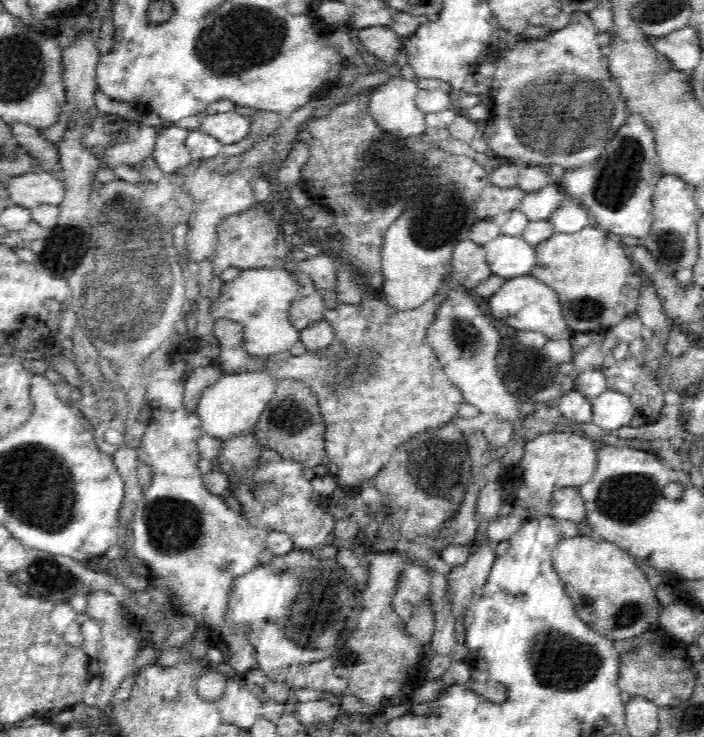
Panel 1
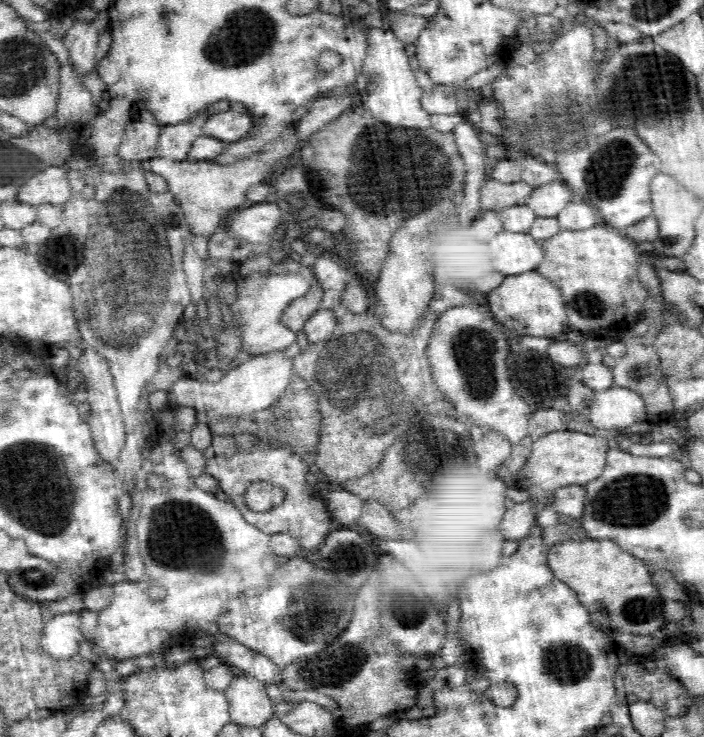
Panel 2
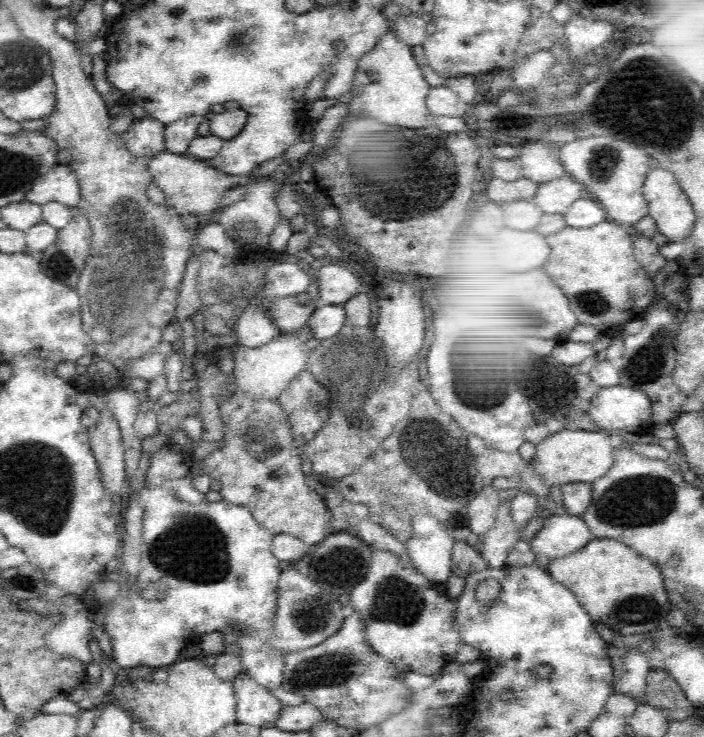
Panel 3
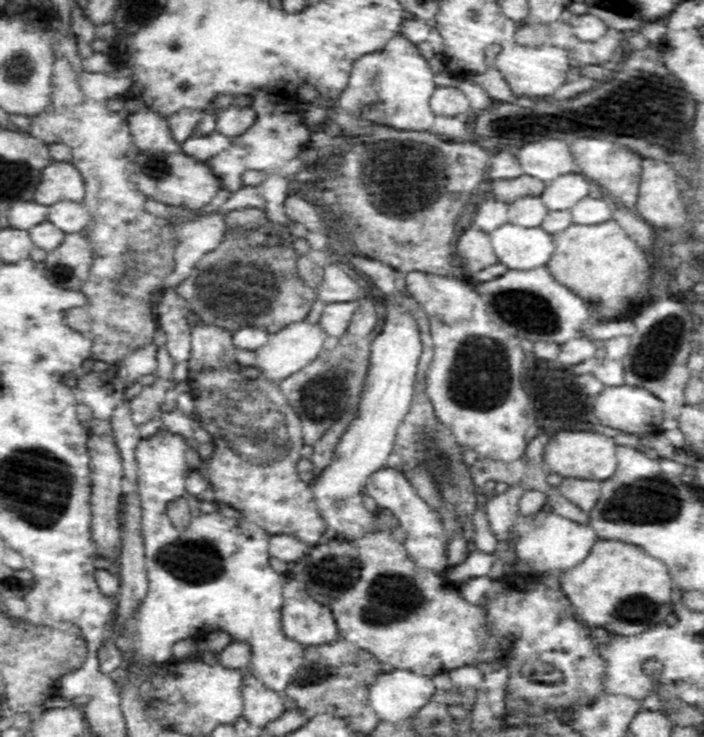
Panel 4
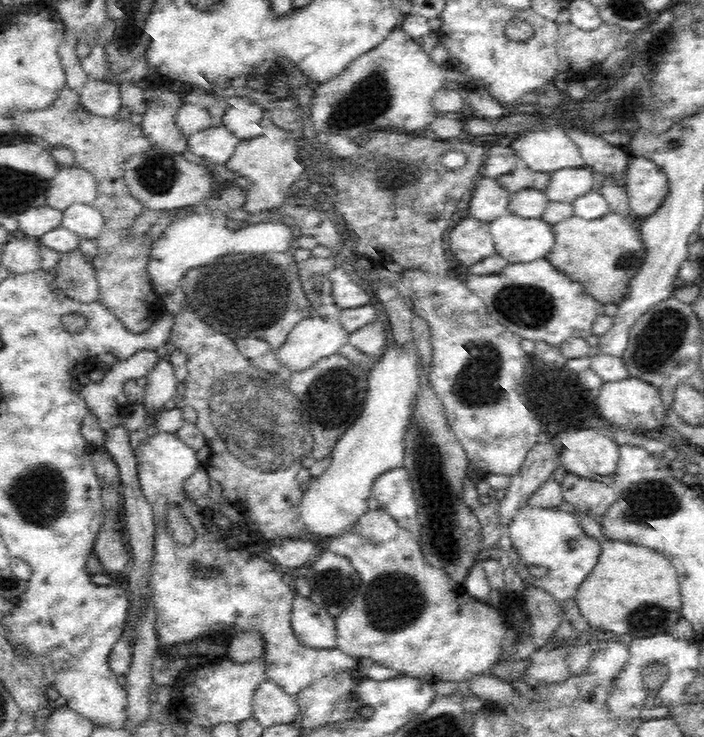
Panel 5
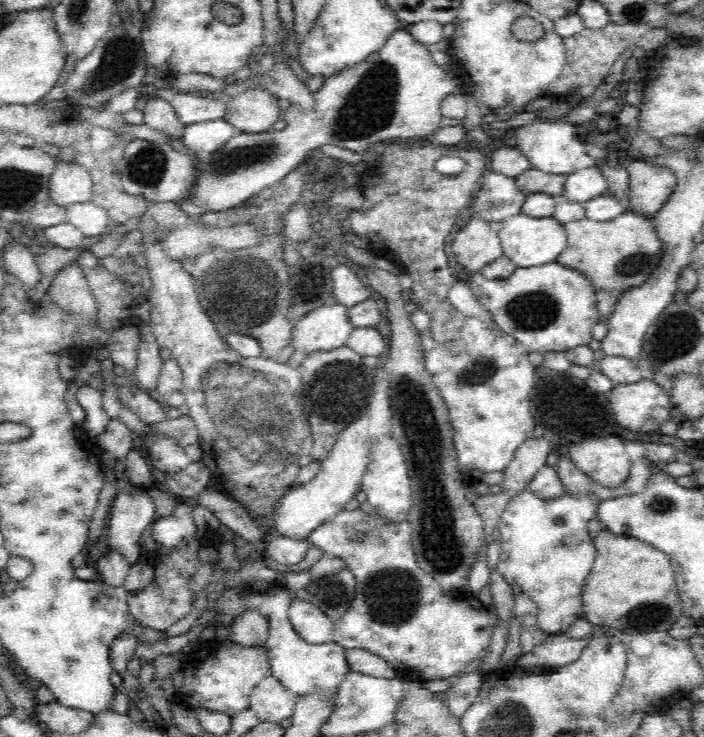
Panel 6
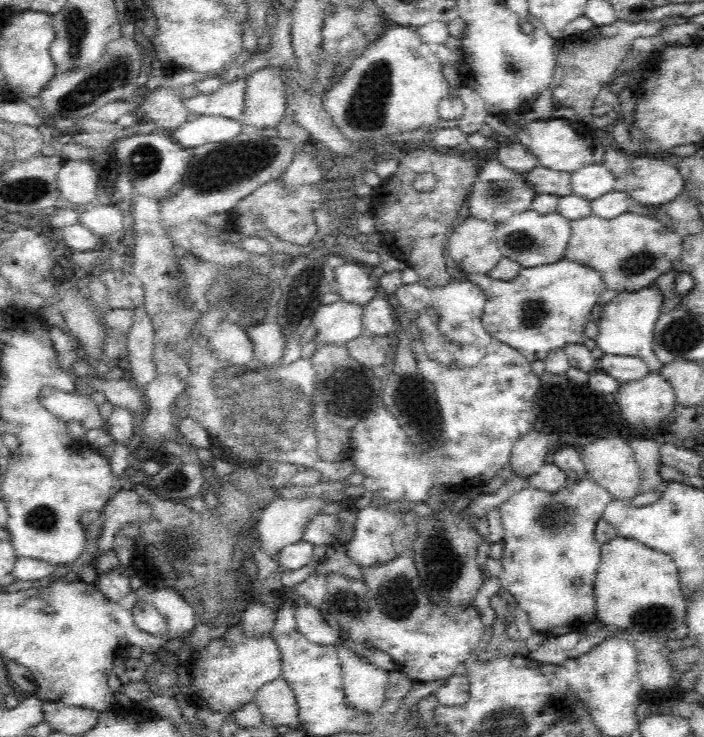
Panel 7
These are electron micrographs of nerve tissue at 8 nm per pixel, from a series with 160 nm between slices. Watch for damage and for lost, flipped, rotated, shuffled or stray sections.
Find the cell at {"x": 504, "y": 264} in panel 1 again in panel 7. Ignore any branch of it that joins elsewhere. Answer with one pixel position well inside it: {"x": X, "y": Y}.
{"x": 534, "y": 240}

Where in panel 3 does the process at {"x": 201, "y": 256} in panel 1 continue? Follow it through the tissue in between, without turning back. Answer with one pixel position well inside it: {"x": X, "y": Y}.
{"x": 193, "y": 187}

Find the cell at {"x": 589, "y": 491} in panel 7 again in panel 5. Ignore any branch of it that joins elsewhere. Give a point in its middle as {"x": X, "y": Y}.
{"x": 553, "y": 539}

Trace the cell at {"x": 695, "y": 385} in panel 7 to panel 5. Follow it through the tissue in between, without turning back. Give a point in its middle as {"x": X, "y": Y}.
{"x": 692, "y": 406}

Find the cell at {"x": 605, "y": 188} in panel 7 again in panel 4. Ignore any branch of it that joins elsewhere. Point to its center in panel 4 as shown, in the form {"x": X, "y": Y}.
{"x": 563, "y": 194}

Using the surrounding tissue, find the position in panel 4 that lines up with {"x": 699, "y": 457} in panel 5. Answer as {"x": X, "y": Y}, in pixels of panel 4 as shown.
{"x": 703, "y": 461}

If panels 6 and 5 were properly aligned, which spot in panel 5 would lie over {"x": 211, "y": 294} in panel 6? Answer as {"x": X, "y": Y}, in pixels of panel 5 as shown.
{"x": 216, "y": 298}

